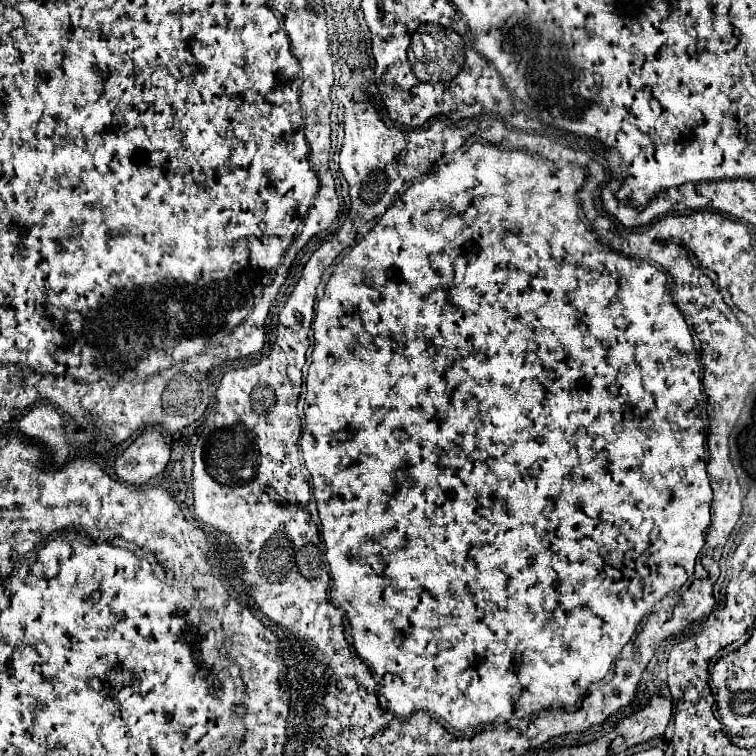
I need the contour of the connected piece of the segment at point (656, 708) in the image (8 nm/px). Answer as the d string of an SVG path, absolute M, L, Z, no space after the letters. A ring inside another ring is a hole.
M653 695L649 703L635 712L632 717L624 719L616 727L616 751L620 749L620 739L624 739L624 747L638 745L644 741L650 741L654 737L660 737L668 726L672 717L673 703L661 695Z

